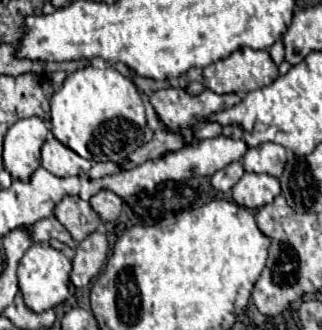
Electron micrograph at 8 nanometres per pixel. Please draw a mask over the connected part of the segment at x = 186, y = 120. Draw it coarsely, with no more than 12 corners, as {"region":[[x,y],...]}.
{"region":[[159,89],[155,115],[167,129],[197,127],[237,105],[235,93]]}

